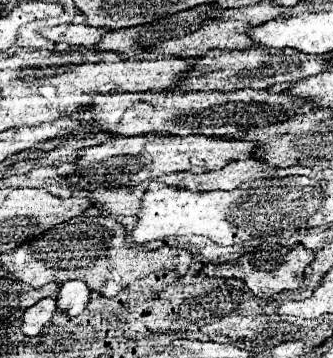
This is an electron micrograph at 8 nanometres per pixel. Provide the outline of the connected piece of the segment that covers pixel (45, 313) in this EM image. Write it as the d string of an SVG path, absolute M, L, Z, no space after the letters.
M44 298L44 300L36 302L22 316L22 332L26 336L38 336L40 330L44 328L44 324L52 320L54 312L56 312L54 298Z

